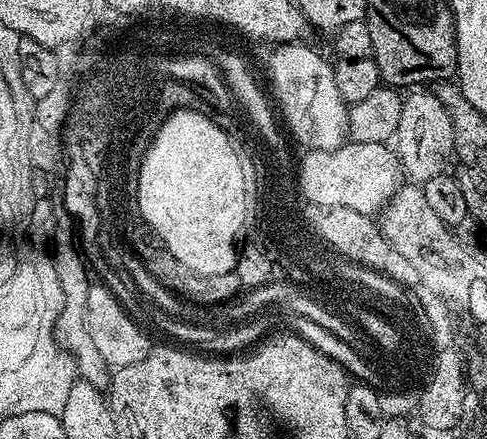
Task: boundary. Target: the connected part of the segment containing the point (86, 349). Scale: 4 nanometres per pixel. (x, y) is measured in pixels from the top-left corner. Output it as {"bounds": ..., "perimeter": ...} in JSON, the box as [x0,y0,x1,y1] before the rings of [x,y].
{"bounds":[52,212,111,388],"perimeter":[[[65,212],[57,215],[56,246],[57,254],[52,255],[52,260],[55,272],[59,276],[59,284],[63,284],[63,301],[59,318],[53,324],[53,336],[57,340],[57,345],[75,360],[80,381],[89,382],[98,388],[108,387],[111,367],[103,360],[103,356],[99,356],[98,350],[95,349],[95,343],[91,340],[91,332],[87,332],[85,323],[87,292],[91,285],[91,274],[87,269],[84,257],[79,253],[78,243],[75,241],[75,223]]]}

